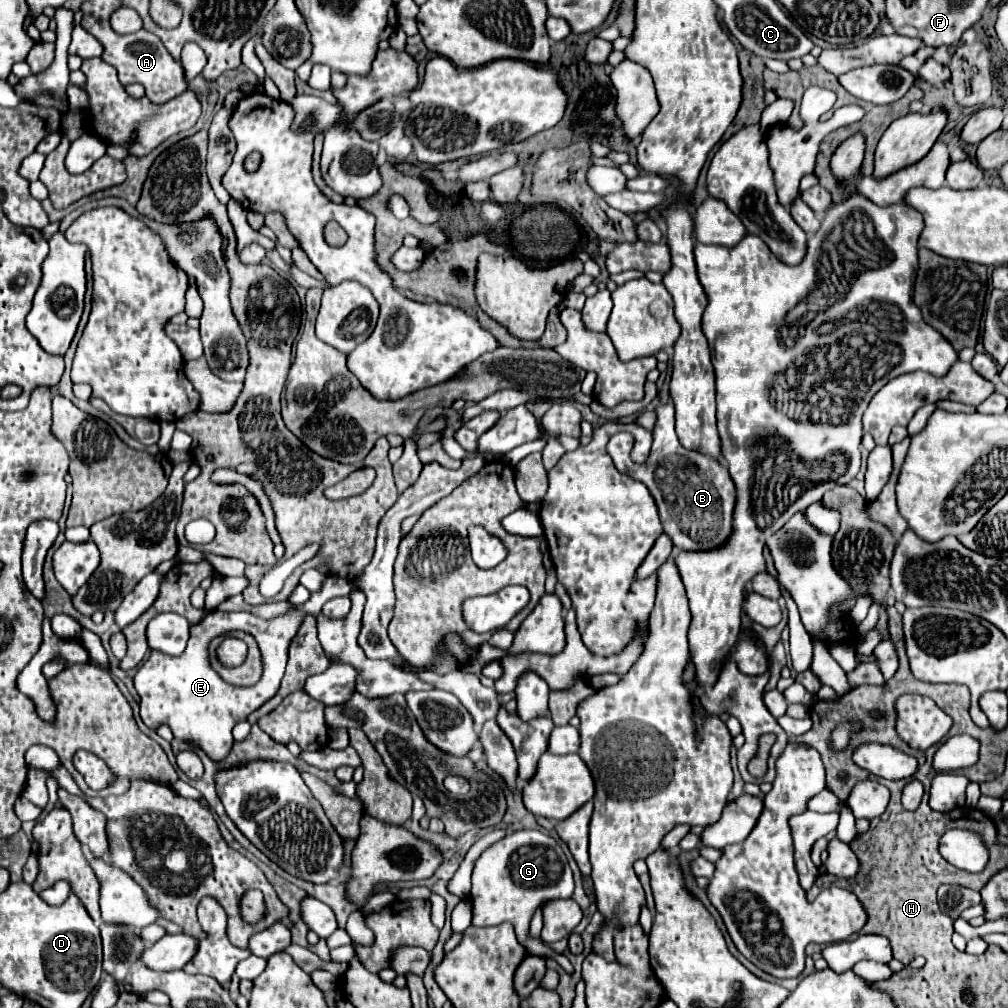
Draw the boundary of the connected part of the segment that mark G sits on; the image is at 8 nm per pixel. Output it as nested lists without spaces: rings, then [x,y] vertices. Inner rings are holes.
[[[538,829],[514,831],[496,841],[476,859],[472,869],[472,889],[468,901],[472,903],[472,925],[492,927],[510,921],[516,929],[518,943],[530,955],[544,955],[544,941],[530,937],[530,919],[544,899],[568,899],[574,893],[572,869],[568,867],[562,847]]]

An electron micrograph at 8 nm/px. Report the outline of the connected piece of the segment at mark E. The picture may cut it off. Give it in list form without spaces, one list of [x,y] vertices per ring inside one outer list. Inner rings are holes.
[[[328,575],[324,579],[322,591],[312,593],[310,599],[304,605],[298,605],[294,611],[270,621],[258,619],[246,611],[240,611],[240,613],[210,611],[200,623],[192,625],[190,641],[182,655],[172,657],[162,651],[152,651],[150,657],[138,667],[138,673],[134,675],[134,687],[140,695],[142,721],[154,731],[160,725],[168,725],[178,741],[184,741],[194,749],[202,749],[212,761],[220,763],[222,759],[228,757],[234,745],[234,739],[232,739],[234,725],[240,721],[246,721],[246,717],[252,711],[260,709],[280,689],[280,681],[284,677],[284,667],[288,659],[288,643],[292,641],[292,635],[296,635],[300,627],[300,619],[304,619],[306,613],[318,615],[326,601],[340,595],[348,595],[350,589],[352,589],[352,583],[348,579]],[[230,631],[246,631],[258,643],[258,649],[262,655],[262,677],[256,685],[250,685],[250,687],[230,685],[210,665],[208,643],[214,637],[226,635]]]

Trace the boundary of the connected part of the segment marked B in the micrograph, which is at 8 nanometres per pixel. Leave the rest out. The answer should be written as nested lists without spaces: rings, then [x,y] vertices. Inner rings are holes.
[[[672,403],[656,409],[654,445],[646,463],[638,465],[630,459],[630,449],[634,445],[632,435],[618,433],[608,443],[608,453],[616,469],[632,479],[640,479],[656,499],[664,533],[672,539],[676,549],[682,551],[712,551],[722,547],[732,535],[732,519],[736,505],[736,487],[730,479],[726,465],[716,463],[716,459],[706,459],[706,455],[696,455],[680,445],[674,431],[674,407]]]

